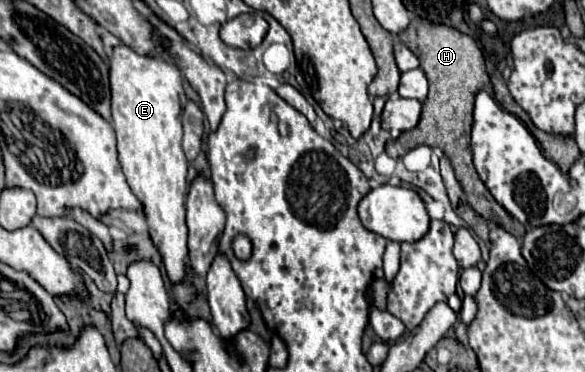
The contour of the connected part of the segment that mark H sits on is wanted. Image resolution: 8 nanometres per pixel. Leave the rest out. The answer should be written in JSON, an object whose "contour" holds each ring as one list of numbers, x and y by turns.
{"contour":[[413,20,407,30,399,34,401,42,407,42,411,46,411,52,419,58,421,70,425,72,429,80,429,96,423,102,423,112,417,128,413,130,413,136,419,144,427,144,433,148,441,148,443,154,451,160,455,176,467,194,467,200,471,208,481,214,485,220,491,220,499,226,503,226,507,232,515,234,515,238,521,238,525,234,525,228,511,216,507,210,495,202,491,192,481,182,475,166,473,156,469,150,469,134,473,124,473,108,475,108,475,94,479,90,491,92,489,74,485,72,485,60,481,54,481,48,477,42,461,34,459,30,445,26,445,24,431,24,423,20]]}

